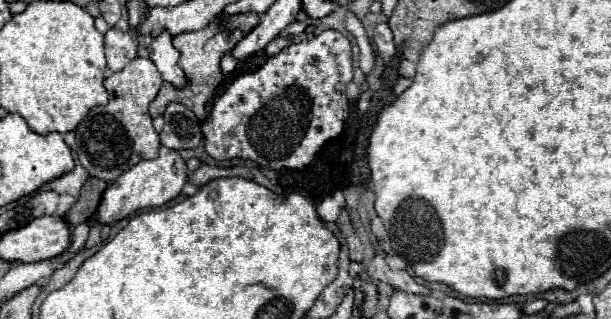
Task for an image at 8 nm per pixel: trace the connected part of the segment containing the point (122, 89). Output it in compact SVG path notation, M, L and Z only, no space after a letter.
M149 58L131 60L121 72L115 72L105 80L105 90L109 102L105 106L95 106L77 126L77 156L83 168L105 182L113 182L117 176L127 172L139 160L153 160L159 154L159 134L151 124L147 112L149 102L157 96L163 80L155 64Z

